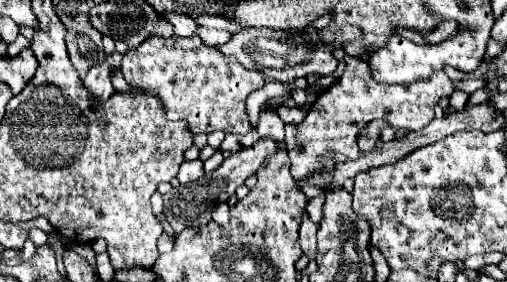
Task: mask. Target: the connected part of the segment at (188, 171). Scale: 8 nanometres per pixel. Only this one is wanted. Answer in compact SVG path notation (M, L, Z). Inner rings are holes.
M192 160L192 162L182 162L180 170L178 170L178 180L180 184L188 184L194 182L198 178L204 176L204 166L202 160Z

